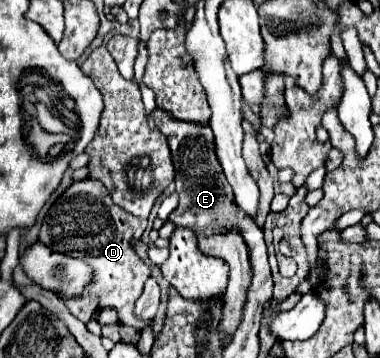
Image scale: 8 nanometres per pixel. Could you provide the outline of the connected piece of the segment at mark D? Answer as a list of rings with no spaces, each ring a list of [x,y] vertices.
[[[82,179],[74,181],[48,209],[38,241],[50,247],[52,251],[82,259],[92,267],[92,281],[84,291],[76,297],[60,297],[64,305],[76,315],[80,321],[88,323],[90,315],[104,307],[114,307],[118,311],[120,323],[132,325],[138,331],[152,323],[142,321],[132,315],[136,299],[142,295],[144,283],[150,275],[150,267],[138,257],[134,249],[134,241],[138,241],[146,229],[146,219],[128,215],[122,207],[112,203],[108,189],[96,179]]]

